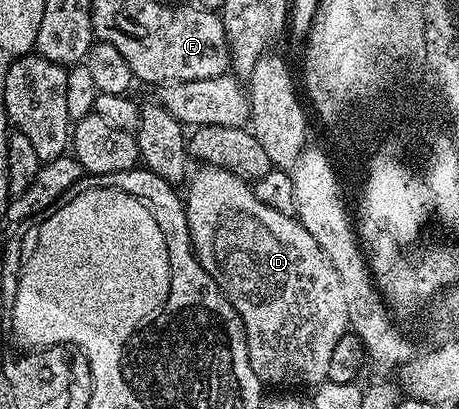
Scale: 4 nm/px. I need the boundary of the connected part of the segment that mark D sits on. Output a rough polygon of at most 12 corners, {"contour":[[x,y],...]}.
{"contour":[[222,167],[183,195],[255,377],[316,388],[349,330],[335,265]]}

